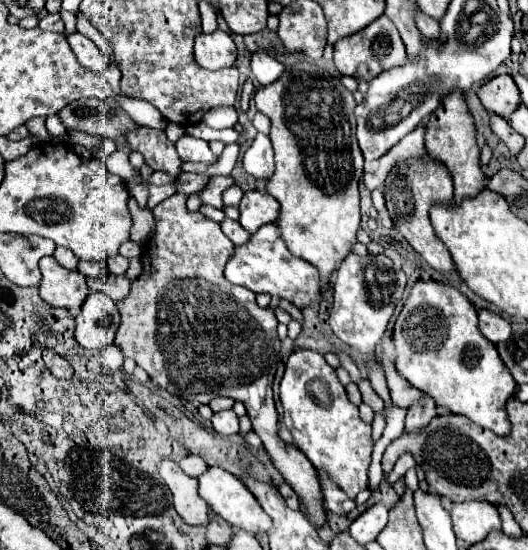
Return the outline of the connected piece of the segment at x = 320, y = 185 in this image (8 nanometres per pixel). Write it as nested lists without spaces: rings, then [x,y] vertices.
[[[297,62],[291,68],[285,68],[283,76],[279,76],[279,82],[275,80],[275,84],[267,84],[267,88],[261,86],[253,100],[257,110],[271,118],[269,138],[275,150],[277,170],[265,186],[267,192],[281,204],[281,236],[287,242],[291,254],[305,258],[321,272],[321,280],[325,284],[329,276],[339,268],[343,258],[351,252],[351,244],[357,240],[357,228],[361,226],[357,180],[363,176],[363,154],[355,138],[355,98],[341,84],[339,76],[317,64]]]

